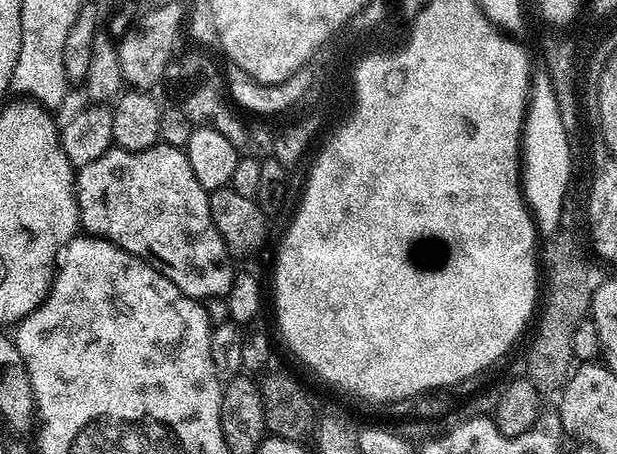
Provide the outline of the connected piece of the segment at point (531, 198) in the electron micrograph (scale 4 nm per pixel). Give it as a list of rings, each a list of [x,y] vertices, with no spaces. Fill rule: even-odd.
[[[534,79],[526,105],[525,125],[522,127],[522,193],[542,237],[558,233],[565,198],[573,176],[567,173],[567,144],[558,102],[549,80]]]

